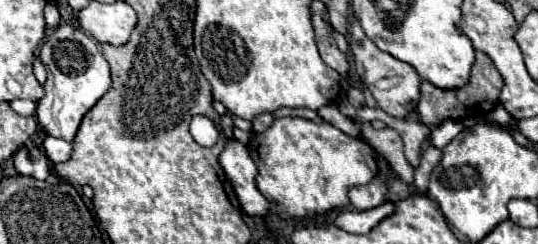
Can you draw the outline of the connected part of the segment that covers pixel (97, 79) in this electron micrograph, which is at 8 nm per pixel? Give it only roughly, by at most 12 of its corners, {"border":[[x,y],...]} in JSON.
{"border":[[57,25],[39,59],[53,85],[37,101],[47,135],[71,141],[111,87],[101,45]]}

